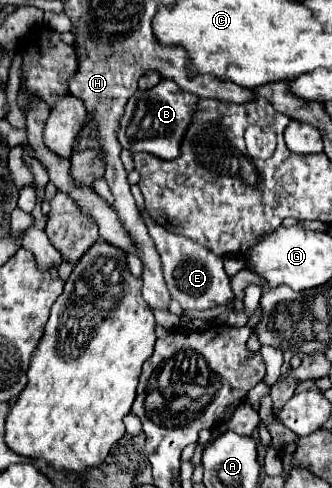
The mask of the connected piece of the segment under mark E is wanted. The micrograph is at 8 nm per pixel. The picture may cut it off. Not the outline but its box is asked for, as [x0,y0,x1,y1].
[130,185,233,311]

